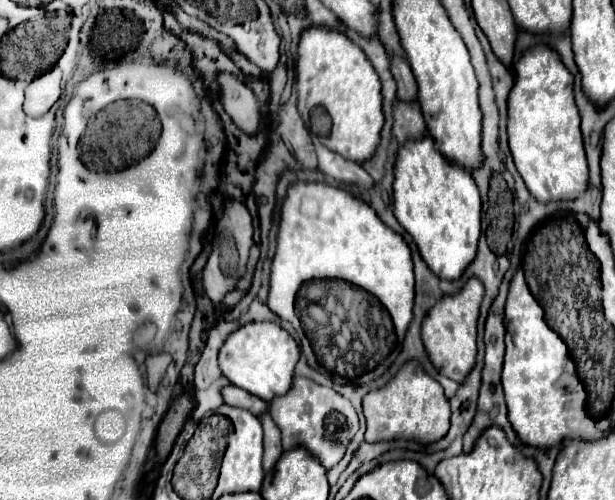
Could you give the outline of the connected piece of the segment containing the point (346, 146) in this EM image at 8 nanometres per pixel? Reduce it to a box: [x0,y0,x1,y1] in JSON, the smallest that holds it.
[297,28,385,164]

